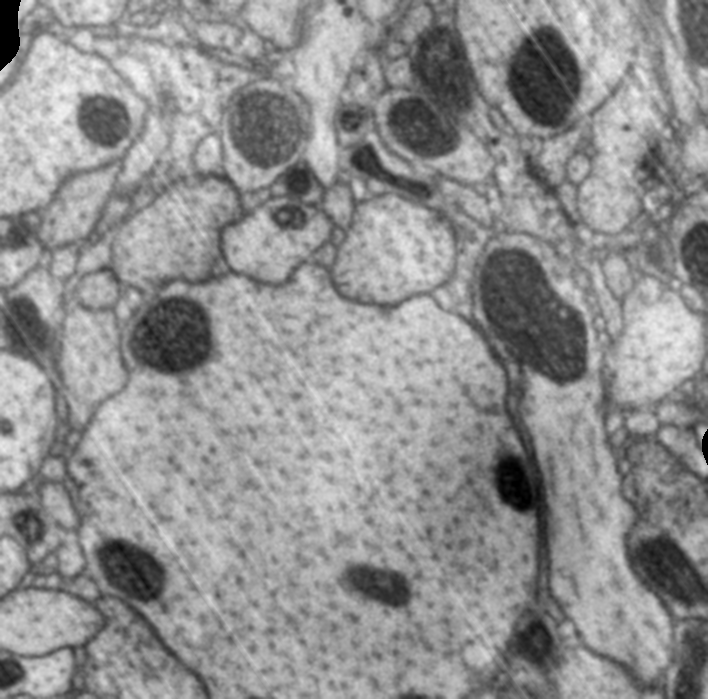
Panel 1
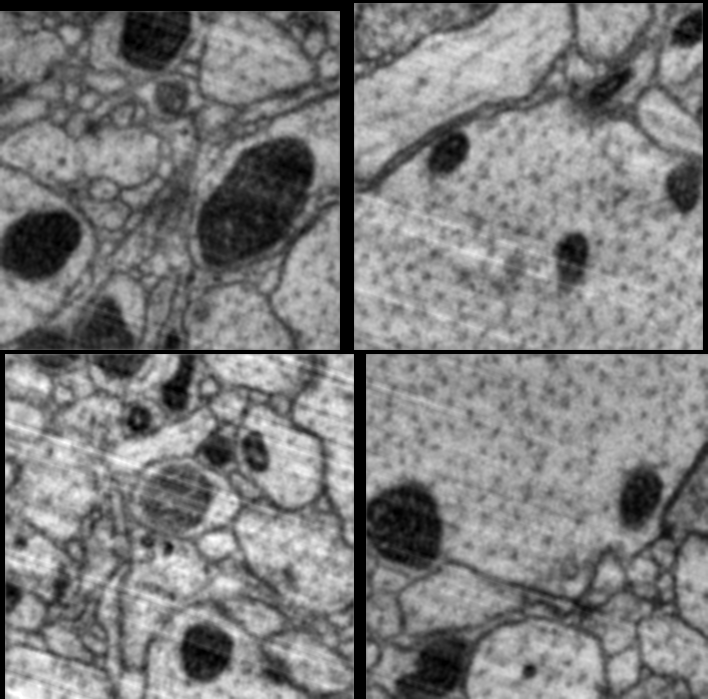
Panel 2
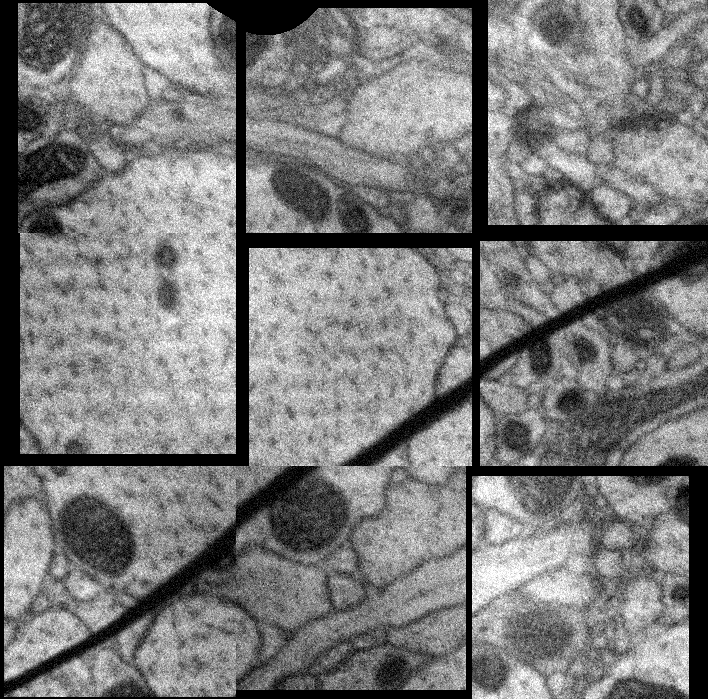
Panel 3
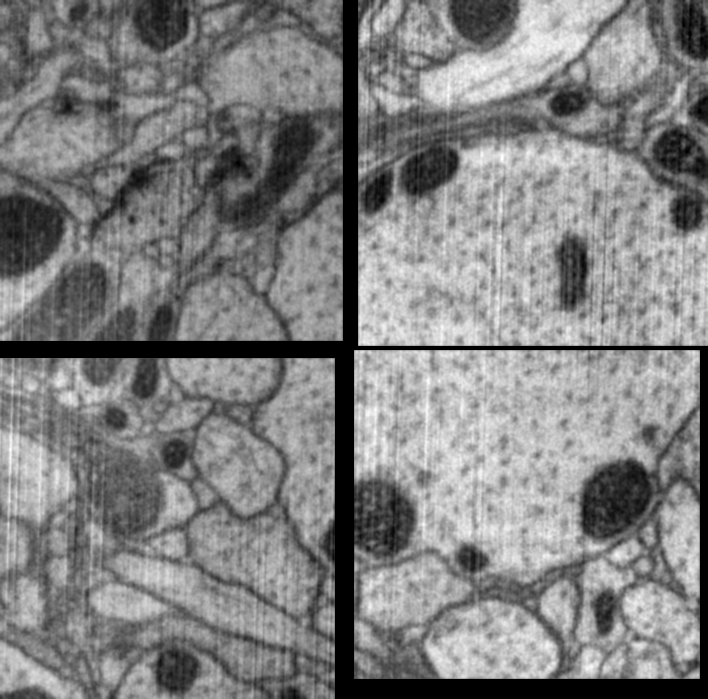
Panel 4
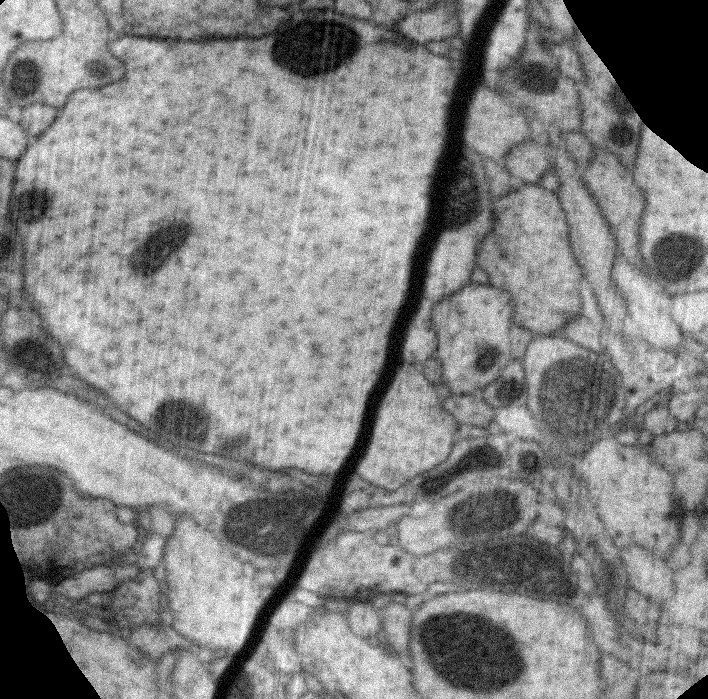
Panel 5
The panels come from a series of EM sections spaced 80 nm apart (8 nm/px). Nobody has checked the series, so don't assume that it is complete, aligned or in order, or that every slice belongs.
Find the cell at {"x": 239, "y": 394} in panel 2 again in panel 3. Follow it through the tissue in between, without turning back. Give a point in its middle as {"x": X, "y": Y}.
{"x": 501, "y": 399}

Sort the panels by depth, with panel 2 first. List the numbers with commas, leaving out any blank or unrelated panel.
2, 1, 5, 4, 3

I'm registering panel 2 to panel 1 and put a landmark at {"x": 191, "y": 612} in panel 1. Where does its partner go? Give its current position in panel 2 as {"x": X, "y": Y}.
{"x": 661, "y": 442}

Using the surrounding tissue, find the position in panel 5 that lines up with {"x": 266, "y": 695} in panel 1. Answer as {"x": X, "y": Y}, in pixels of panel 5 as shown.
{"x": 116, "y": 92}

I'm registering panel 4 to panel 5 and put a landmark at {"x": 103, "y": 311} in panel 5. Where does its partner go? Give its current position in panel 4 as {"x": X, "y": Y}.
{"x": 566, "y": 181}

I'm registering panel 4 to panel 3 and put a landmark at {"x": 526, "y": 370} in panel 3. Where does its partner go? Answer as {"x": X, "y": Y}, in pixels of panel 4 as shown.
{"x": 157, "y": 387}

